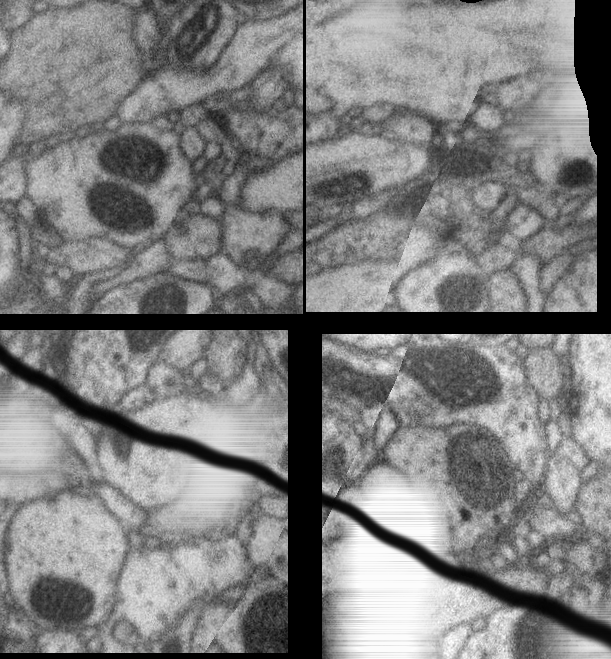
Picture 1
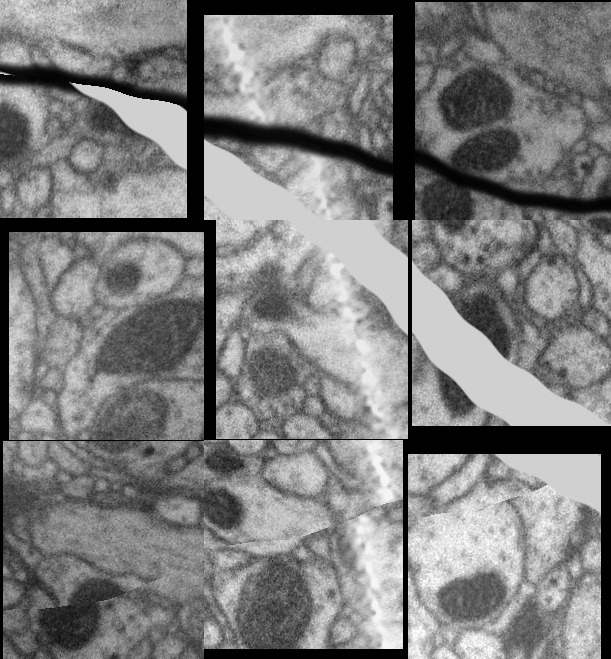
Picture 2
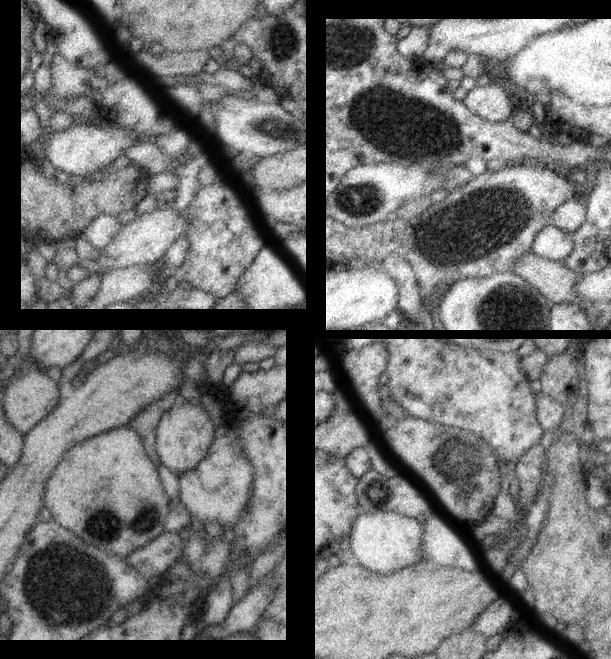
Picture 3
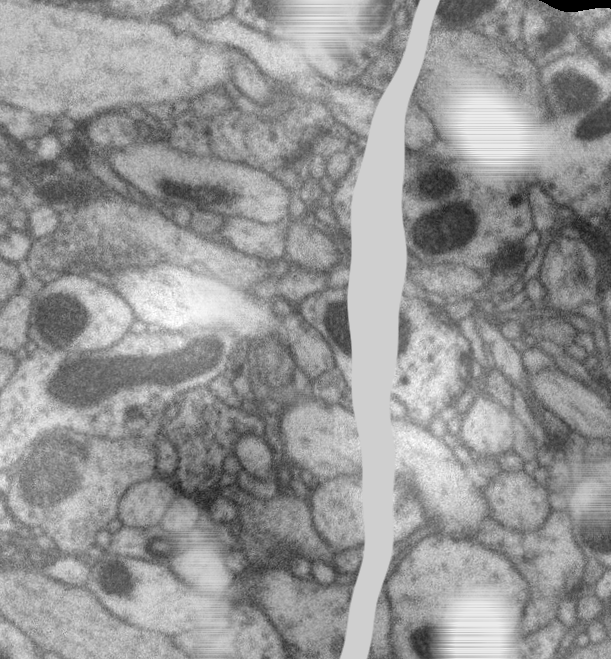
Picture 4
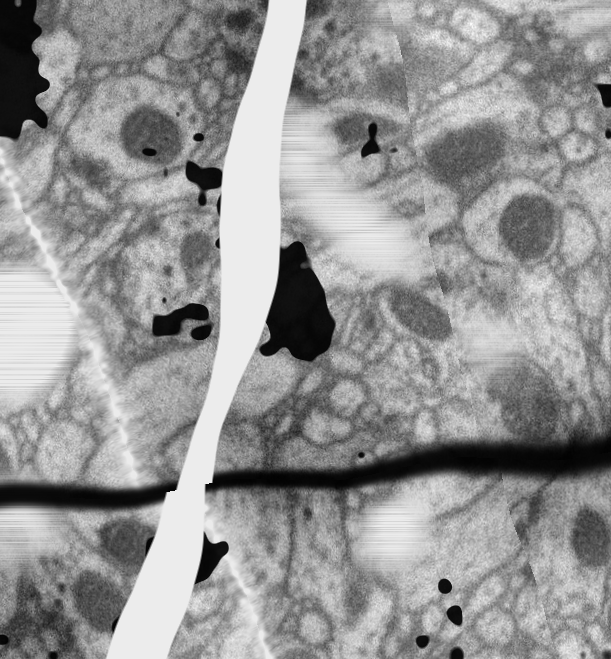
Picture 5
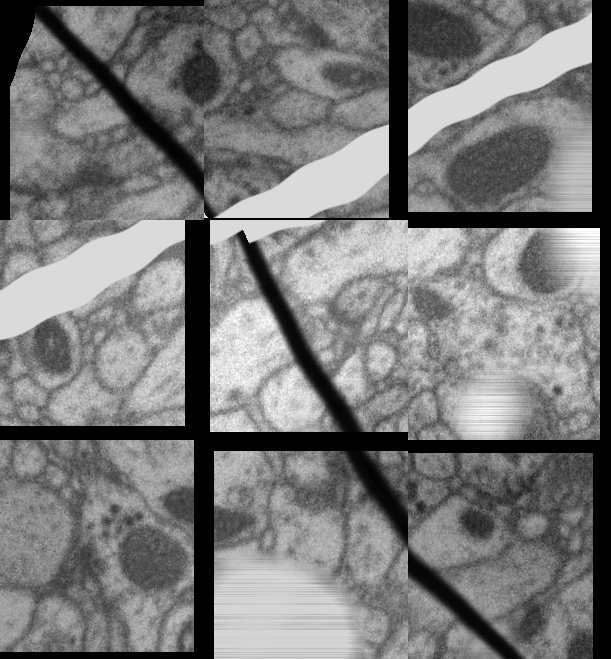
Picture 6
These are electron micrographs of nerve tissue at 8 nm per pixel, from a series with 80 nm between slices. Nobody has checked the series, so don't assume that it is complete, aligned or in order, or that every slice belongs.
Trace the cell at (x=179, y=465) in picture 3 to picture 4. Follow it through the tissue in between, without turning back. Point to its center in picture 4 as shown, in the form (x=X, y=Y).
(x=347, y=511)

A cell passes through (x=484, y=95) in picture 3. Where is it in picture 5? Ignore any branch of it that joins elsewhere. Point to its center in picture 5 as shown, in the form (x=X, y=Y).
(x=471, y=22)

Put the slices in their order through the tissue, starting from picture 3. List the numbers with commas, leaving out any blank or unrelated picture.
3, 6, 5, 4, 1, 2

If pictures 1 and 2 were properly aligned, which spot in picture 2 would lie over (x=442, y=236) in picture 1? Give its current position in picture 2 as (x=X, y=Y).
(x=119, y=194)

